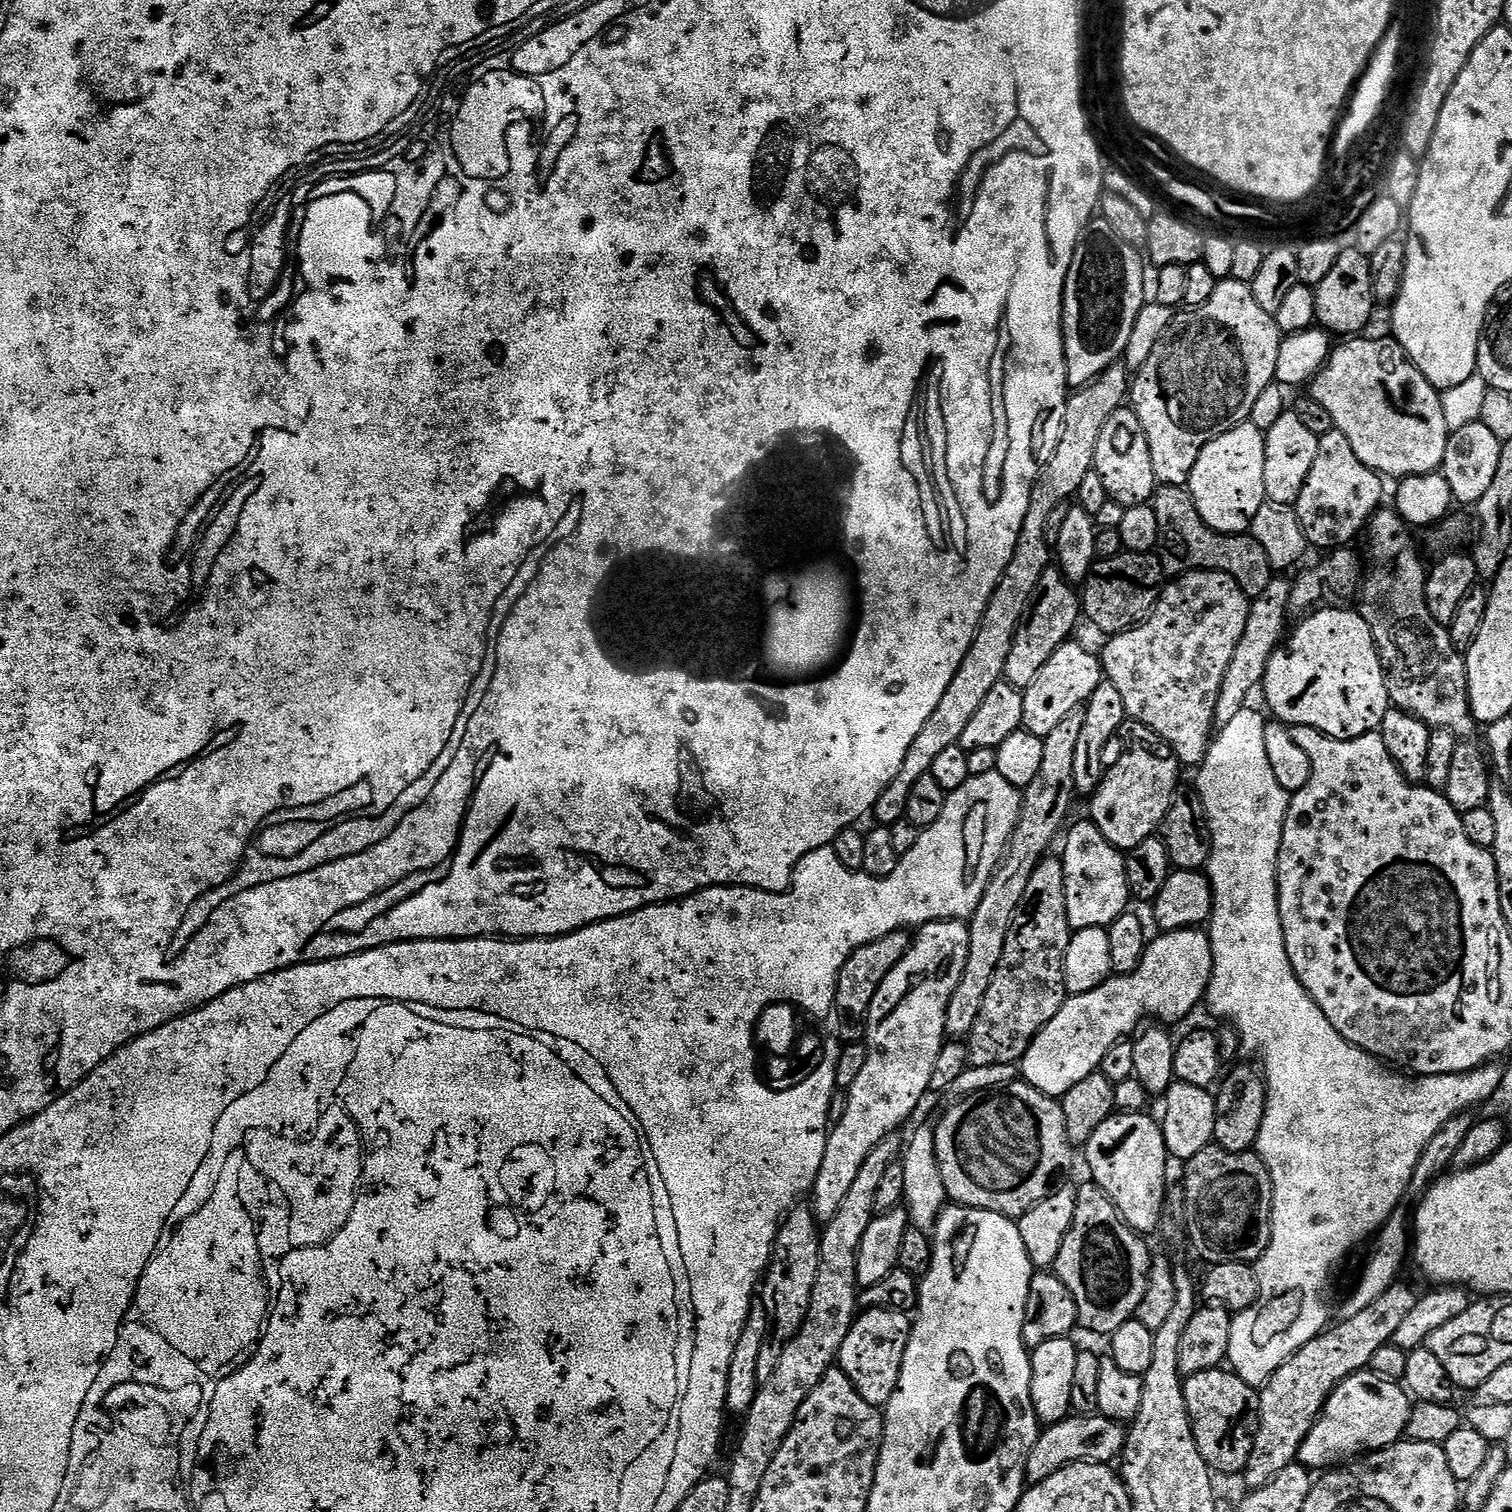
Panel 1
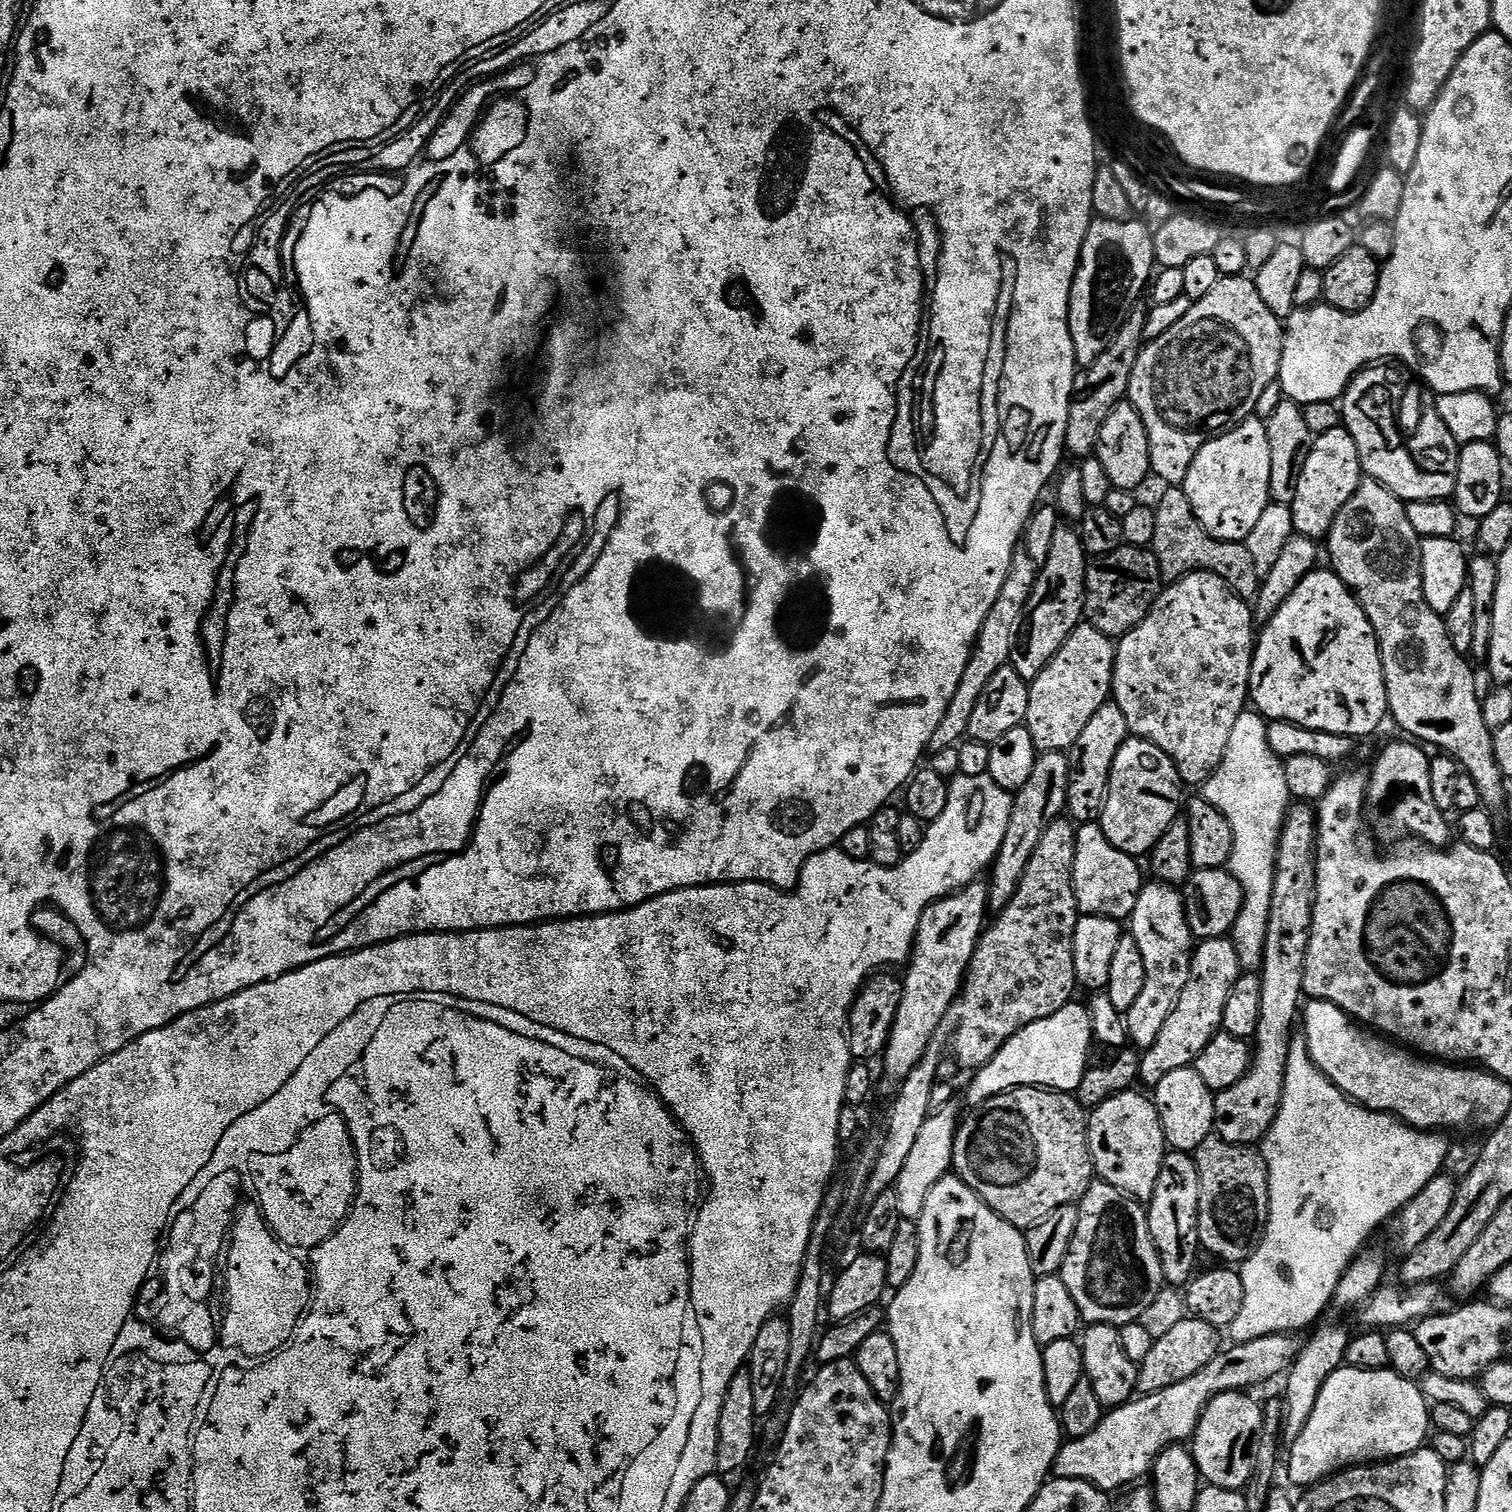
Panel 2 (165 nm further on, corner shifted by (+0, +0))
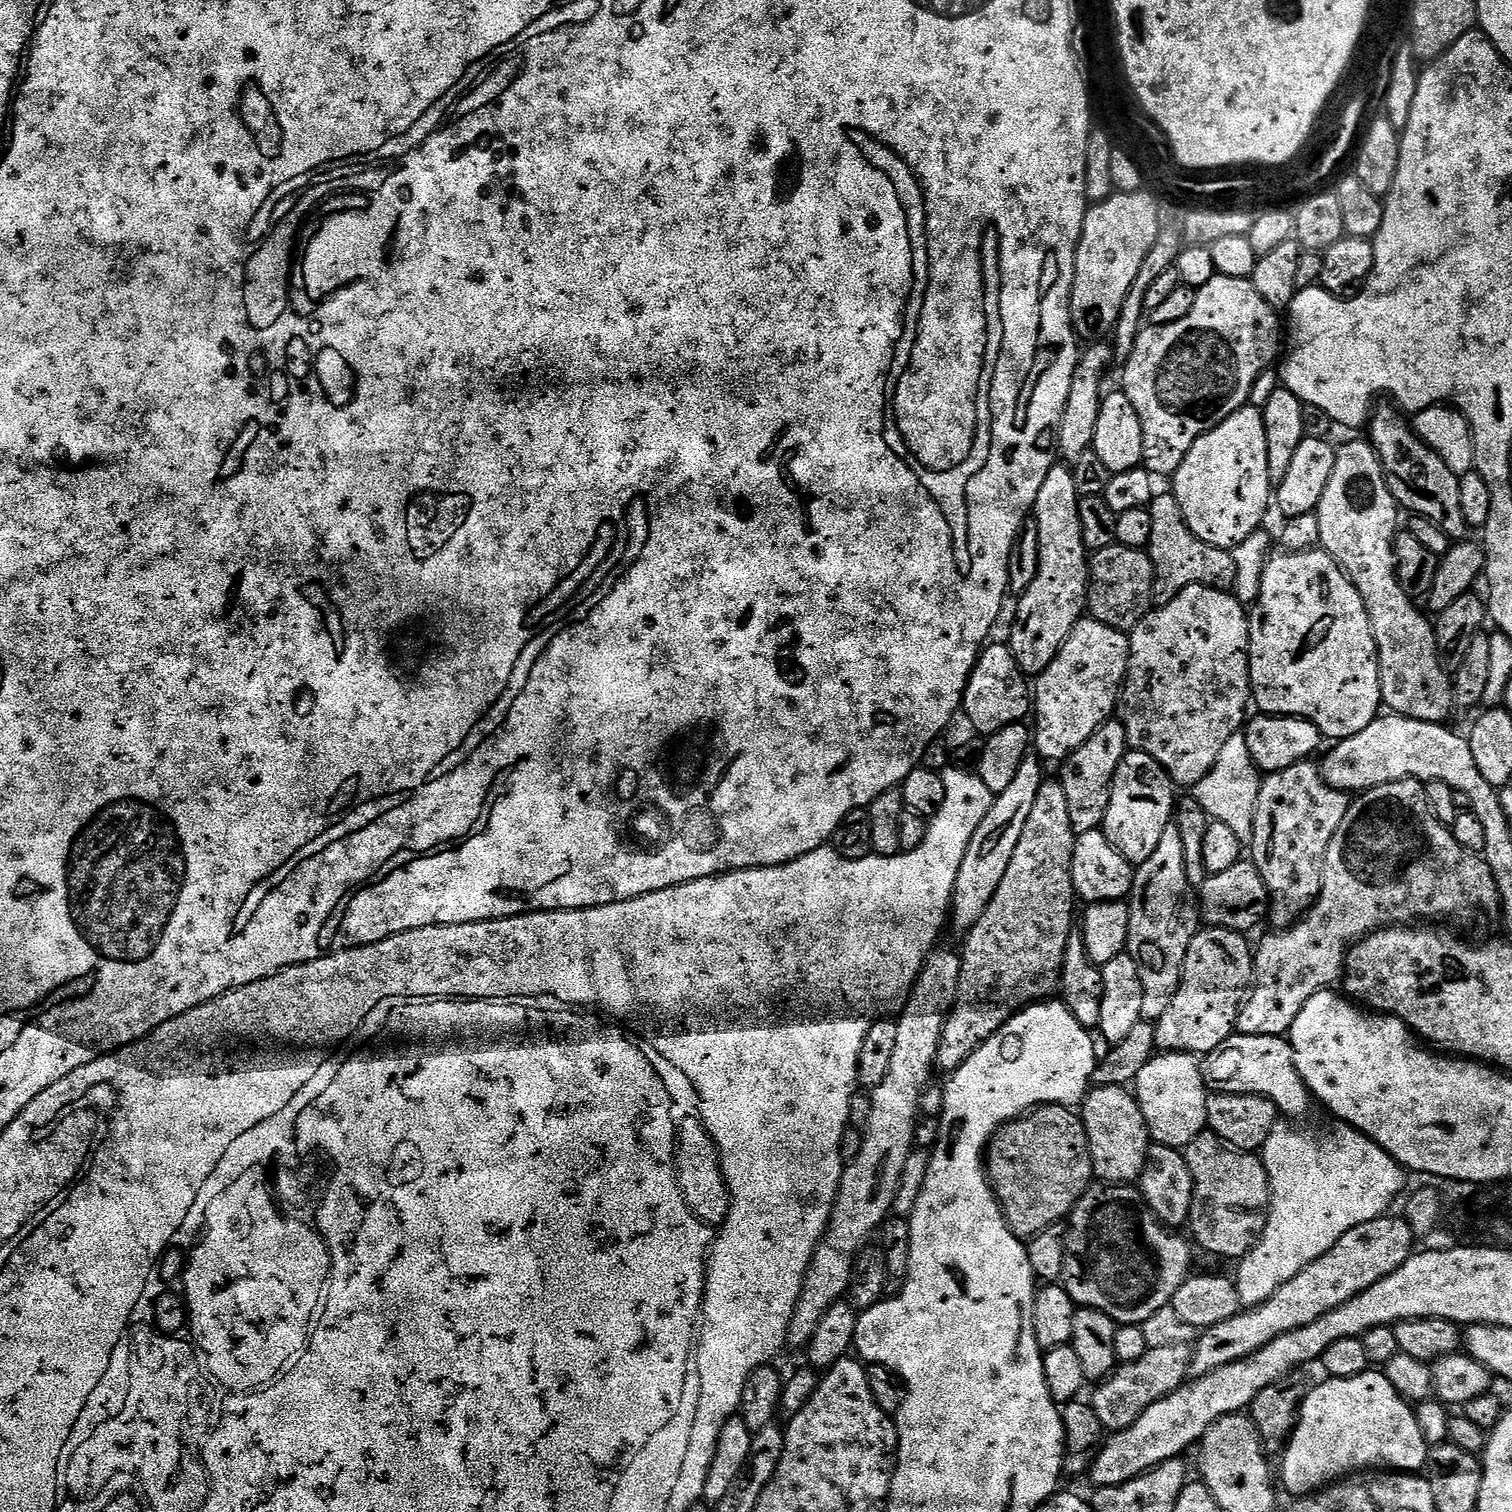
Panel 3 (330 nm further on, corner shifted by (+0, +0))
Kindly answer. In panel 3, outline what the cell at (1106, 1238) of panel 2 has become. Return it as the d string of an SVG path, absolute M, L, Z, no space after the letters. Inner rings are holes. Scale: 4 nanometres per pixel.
M1136 1186L1108 1187L1112 1188L1101 1194L1096 1209L1088 1216L1088 1225L1080 1236L1080 1257L1077 1260L1075 1257L1071 1265L1066 1287L1068 1293L1076 1299L1077 1305L1104 1312L1112 1317L1117 1325L1143 1325L1144 1321L1150 1318L1150 1314L1158 1314L1158 1310L1171 1305L1174 1294L1188 1279L1193 1271L1192 1248L1182 1237L1167 1232L1172 1230L1165 1227L1141 1189L1139 1192Z

